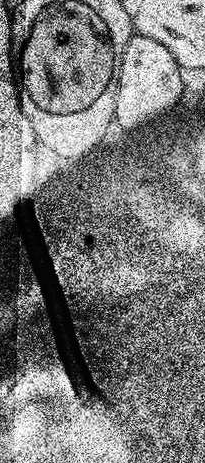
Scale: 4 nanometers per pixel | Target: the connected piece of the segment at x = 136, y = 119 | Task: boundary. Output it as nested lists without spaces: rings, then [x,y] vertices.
[[[132,35],[121,55],[121,62],[117,65],[117,93],[115,94],[115,120],[122,124],[125,130],[141,130],[153,124],[158,118],[171,113],[181,104],[181,91],[183,90],[179,72],[181,65],[175,62],[171,50],[160,42],[155,42],[146,36]]]

